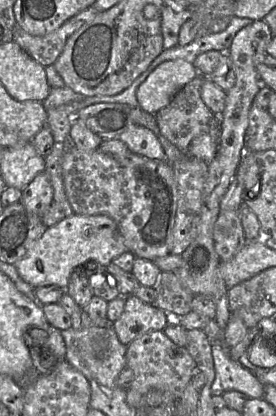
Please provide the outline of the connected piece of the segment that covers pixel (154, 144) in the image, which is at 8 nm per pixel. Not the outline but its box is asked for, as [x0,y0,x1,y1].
[118,126,166,161]

